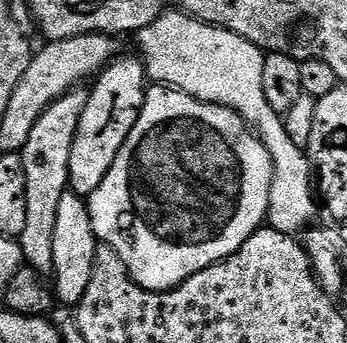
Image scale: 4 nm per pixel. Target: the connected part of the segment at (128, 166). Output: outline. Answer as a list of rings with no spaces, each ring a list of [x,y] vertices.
[[[155,83],[147,89],[137,123],[133,131],[129,131],[129,139],[125,139],[121,151],[117,151],[117,159],[113,159],[113,167],[109,167],[109,175],[101,179],[101,187],[97,187],[97,191],[93,191],[90,197],[86,198],[86,202],[89,215],[93,219],[93,231],[96,238],[102,244],[113,247],[113,251],[117,251],[123,268],[141,287],[154,293],[164,293],[170,289],[176,289],[181,283],[213,267],[218,261],[226,261],[227,258],[232,257],[261,228],[267,221],[270,185],[274,181],[274,173],[273,159],[270,158],[269,151],[241,114],[227,106],[198,101],[180,89]]]

